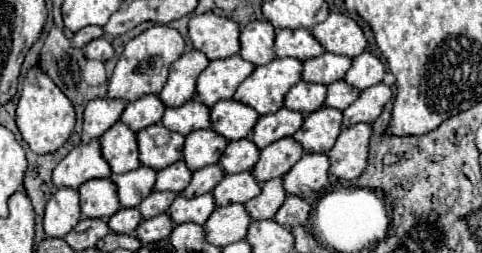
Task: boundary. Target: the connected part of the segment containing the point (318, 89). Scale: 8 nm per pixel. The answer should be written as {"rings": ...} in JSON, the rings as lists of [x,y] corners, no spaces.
{"rings":[[[298,81],[298,83],[286,93],[284,107],[308,115],[308,113],[320,109],[320,107],[324,105],[324,99],[326,99],[326,85]]]}

